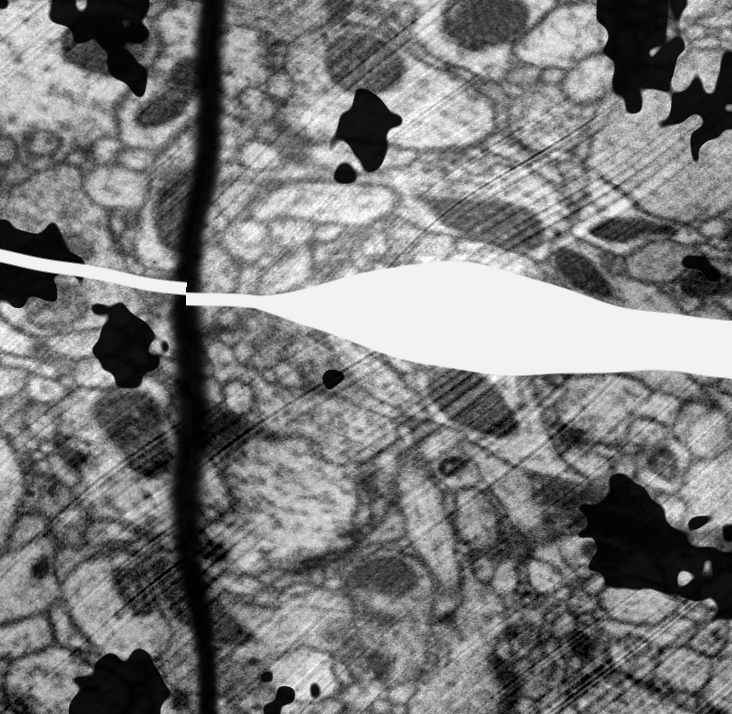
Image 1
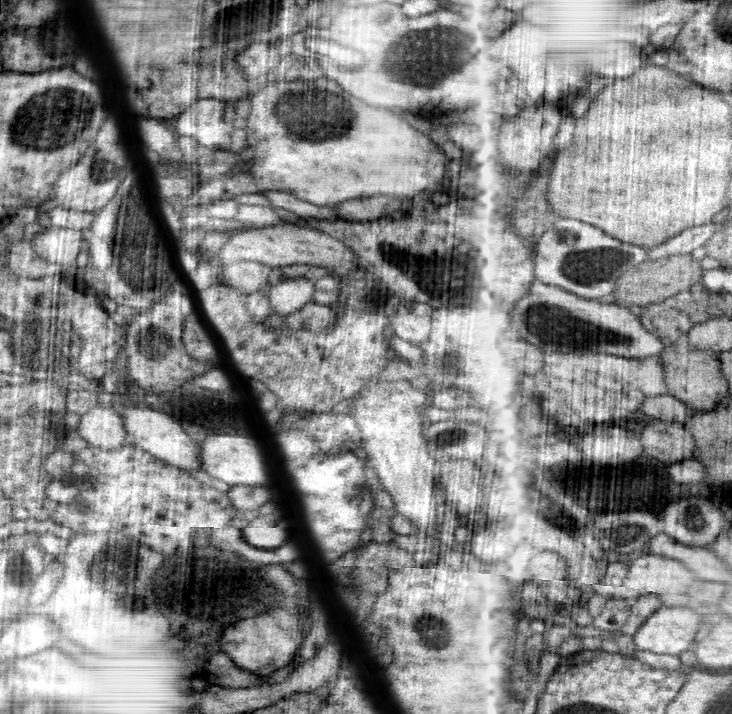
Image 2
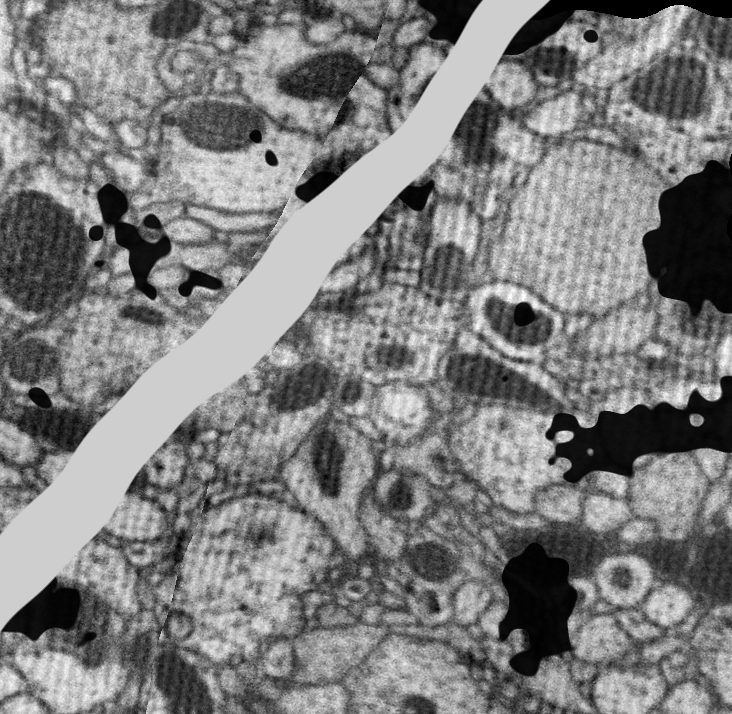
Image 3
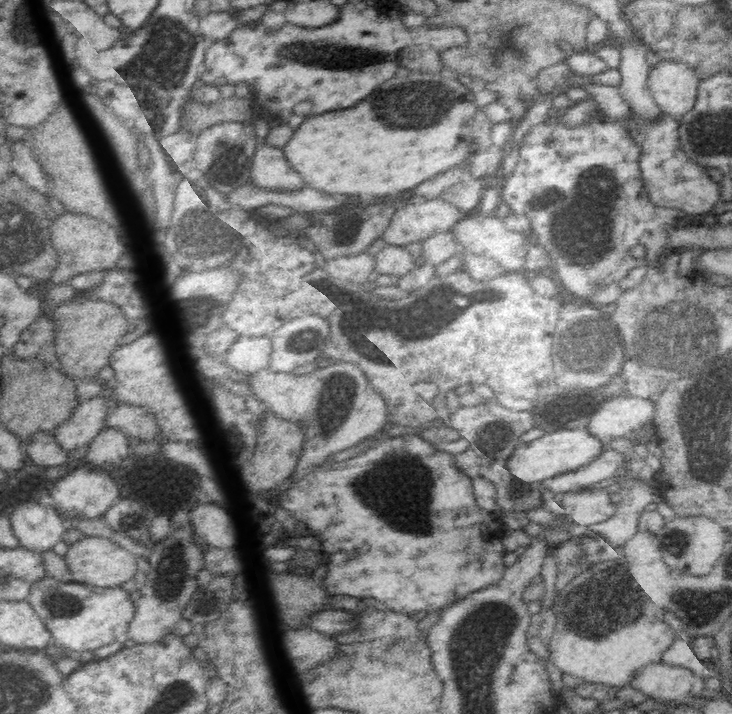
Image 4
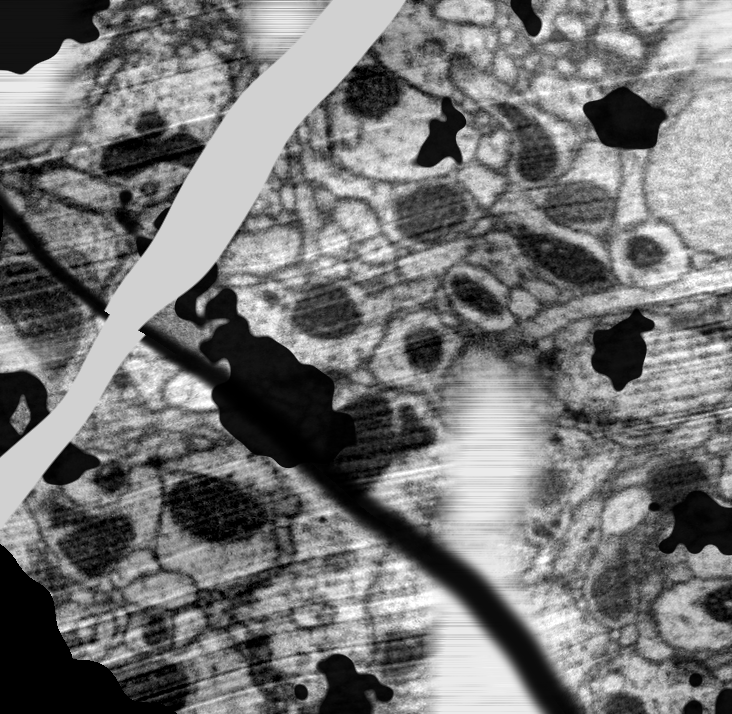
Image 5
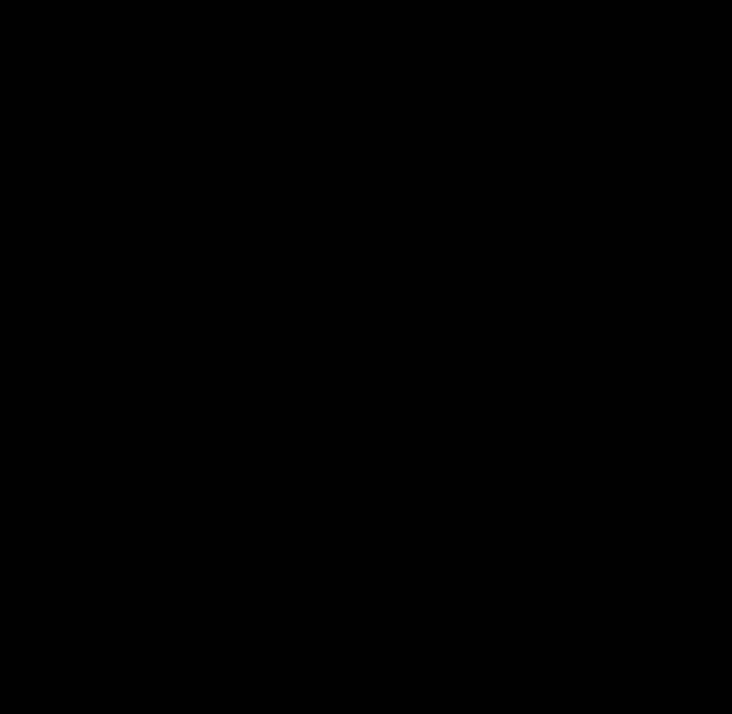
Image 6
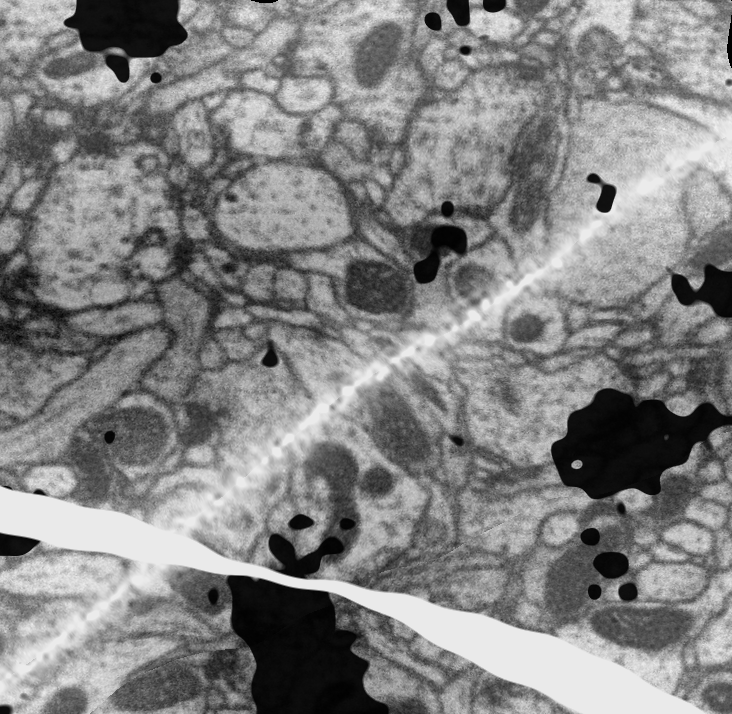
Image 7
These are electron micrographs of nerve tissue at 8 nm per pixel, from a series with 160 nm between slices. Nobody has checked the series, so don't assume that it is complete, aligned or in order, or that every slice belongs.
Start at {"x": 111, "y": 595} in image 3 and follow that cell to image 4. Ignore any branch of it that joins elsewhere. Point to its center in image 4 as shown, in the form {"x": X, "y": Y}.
{"x": 581, "y": 509}

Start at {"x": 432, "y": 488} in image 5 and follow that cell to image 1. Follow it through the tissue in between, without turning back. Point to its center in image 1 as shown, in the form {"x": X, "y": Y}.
{"x": 292, "y": 503}

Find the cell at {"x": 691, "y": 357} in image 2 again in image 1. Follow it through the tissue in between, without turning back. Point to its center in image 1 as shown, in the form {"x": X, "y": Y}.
{"x": 701, "y": 427}

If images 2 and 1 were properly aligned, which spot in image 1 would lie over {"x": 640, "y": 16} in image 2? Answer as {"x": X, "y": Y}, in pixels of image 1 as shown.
{"x": 699, "y": 0}

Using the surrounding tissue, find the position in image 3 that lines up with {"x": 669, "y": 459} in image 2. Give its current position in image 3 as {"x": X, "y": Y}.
{"x": 600, "y": 525}

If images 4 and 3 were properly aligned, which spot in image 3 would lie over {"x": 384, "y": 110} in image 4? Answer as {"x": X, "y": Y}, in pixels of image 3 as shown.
{"x": 238, "y": 131}

